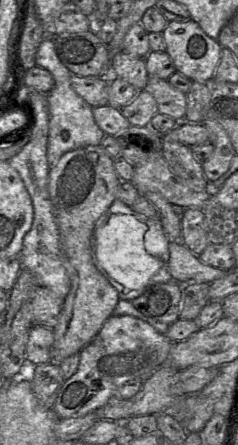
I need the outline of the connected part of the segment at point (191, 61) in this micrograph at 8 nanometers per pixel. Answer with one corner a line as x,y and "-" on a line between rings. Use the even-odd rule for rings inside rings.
193,20
170,21
163,31
165,52
177,72
191,81
211,83
222,47

